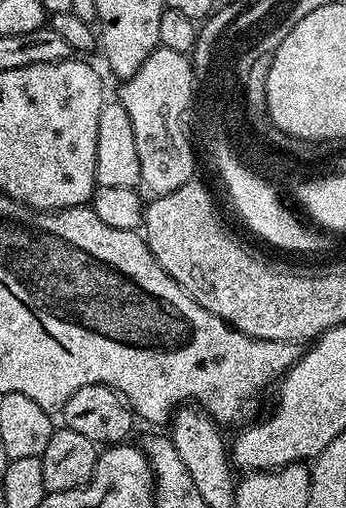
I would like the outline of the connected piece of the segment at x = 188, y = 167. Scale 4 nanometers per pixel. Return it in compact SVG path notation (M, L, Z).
M157 46L139 65L131 78L120 84L119 102L131 117L131 130L135 132L135 150L139 152L139 173L146 192L154 196L166 195L187 180L194 178L193 168L199 160L195 155L189 158L185 140L181 138L179 120L182 107L189 95L189 82L194 77L194 66L189 55L175 53L175 49Z

